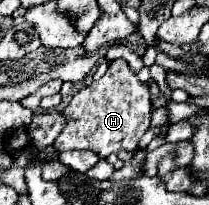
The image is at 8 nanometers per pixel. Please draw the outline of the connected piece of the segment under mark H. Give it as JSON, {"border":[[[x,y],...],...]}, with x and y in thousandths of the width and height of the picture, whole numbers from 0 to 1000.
{"border":[[[541,293],[483,390],[388,429],[311,517],[311,537],[292,537],[311,576],[311,624],[263,673],[254,712],[282,741],[445,732],[483,771],[569,741],[579,722],[646,741],[665,722],[675,663],[722,605],[722,527],[732,517],[713,429],[665,400],[598,293]]]}

